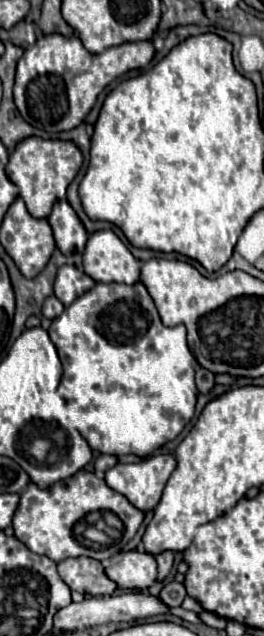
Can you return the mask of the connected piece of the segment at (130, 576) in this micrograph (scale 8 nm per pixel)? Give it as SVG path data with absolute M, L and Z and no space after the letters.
M138 549L120 551L110 559L106 575L118 583L120 589L148 589L158 575L154 555Z

